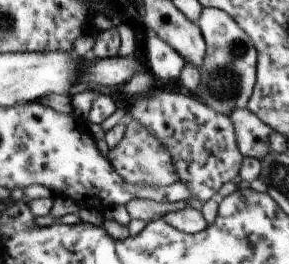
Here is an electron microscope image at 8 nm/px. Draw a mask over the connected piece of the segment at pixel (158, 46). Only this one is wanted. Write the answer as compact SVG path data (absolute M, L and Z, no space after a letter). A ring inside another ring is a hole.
M151 33L146 39L145 51L150 64L148 72L159 79L179 79L179 75L187 62L182 59L182 56L172 46Z

